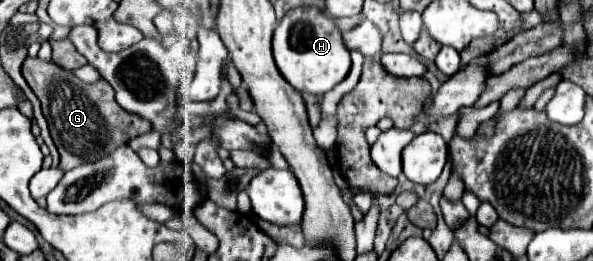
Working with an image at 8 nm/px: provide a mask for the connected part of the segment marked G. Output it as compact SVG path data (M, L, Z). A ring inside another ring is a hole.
M26 58L22 64L22 74L28 82L28 86L32 88L32 92L38 96L38 100L42 102L42 112L44 118L48 120L48 128L50 128L50 136L60 152L60 168L64 172L72 170L74 166L84 164L86 160L98 160L100 156L106 156L108 152L112 152L112 148L118 148L120 144L126 144L128 140L150 132L152 124L148 120L144 120L138 114L126 112L114 98L114 88L106 82L106 80L98 80L94 84L84 84L82 80L78 80L70 70L60 68L58 64L52 64L52 60L40 60L40 58Z

